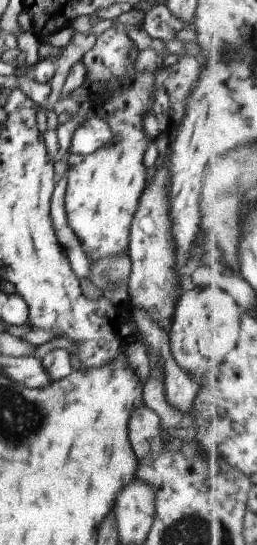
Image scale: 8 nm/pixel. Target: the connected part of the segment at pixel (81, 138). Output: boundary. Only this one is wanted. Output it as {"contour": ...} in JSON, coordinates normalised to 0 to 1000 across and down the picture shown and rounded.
{"contour":[[[366,211],[323,220],[284,240],[265,259],[265,277],[339,284],[339,281],[420,264],[432,257],[424,231]]]}

